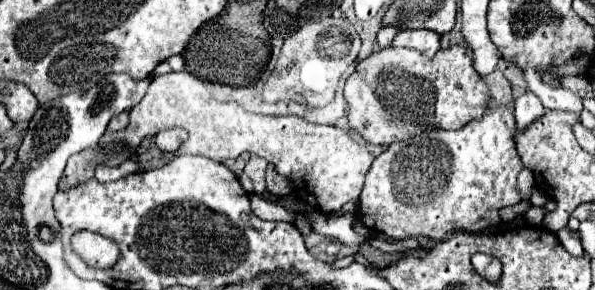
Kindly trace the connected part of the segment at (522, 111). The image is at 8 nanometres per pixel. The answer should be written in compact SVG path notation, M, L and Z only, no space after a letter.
M525 92L515 100L515 120L517 120L517 130L525 130L531 122L539 120L545 114L543 104L533 92Z

